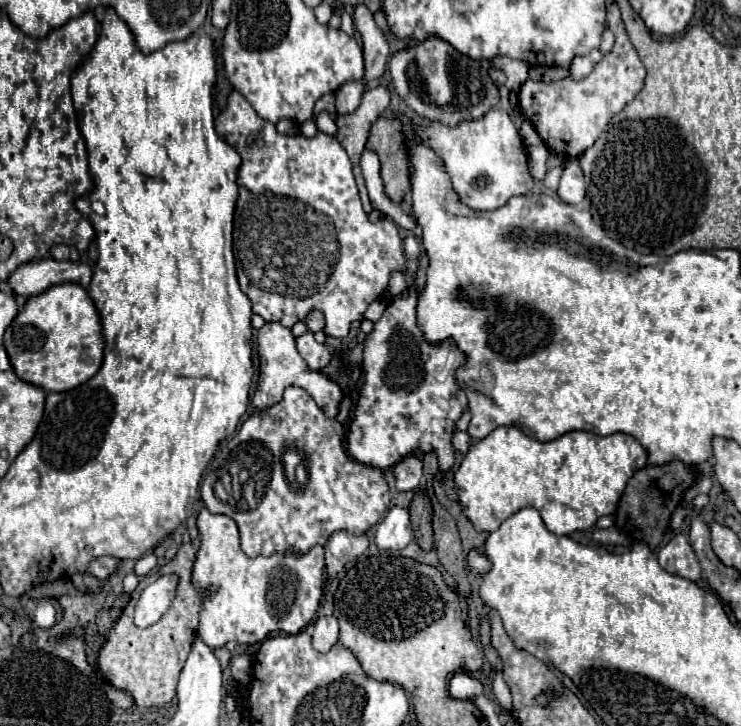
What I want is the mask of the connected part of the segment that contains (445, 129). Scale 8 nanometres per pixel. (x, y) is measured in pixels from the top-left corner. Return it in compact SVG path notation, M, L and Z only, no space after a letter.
M501 86L499 94L498 105L502 106L501 109L496 105L482 118L466 120L458 126L430 122L428 128L420 132L422 144L434 150L438 158L442 158L444 170L450 176L452 190L456 192L456 196L476 212L502 208L512 196L528 194L534 188L526 164L526 146L520 144L522 138L509 116L510 90L506 86Z

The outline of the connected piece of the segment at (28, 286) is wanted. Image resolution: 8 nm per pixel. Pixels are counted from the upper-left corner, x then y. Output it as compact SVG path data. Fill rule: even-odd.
M52 258L40 260L40 262L28 262L24 266L18 266L8 276L8 286L18 296L34 296L46 292L50 286L64 284L64 282L76 282L82 288L88 288L92 278L92 268L80 262L58 262Z

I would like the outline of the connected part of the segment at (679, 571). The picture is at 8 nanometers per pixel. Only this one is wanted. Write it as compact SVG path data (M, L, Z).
M678 534L672 542L668 542L660 552L658 552L658 562L660 566L676 576L682 576L686 580L696 582L700 578L700 562L684 534Z

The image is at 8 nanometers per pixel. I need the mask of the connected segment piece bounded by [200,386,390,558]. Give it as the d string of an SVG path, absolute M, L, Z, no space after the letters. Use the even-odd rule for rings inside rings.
M290 386L286 388L282 402L278 402L270 410L250 416L238 430L238 434L222 444L222 448L216 452L214 460L206 468L206 476L200 486L202 500L212 514L230 516L238 524L240 544L248 558L272 556L274 552L306 554L314 546L324 546L336 530L346 530L354 536L362 536L374 524L378 524L380 518L384 518L390 506L390 492L384 472L380 468L354 460L344 446L344 438L344 424L340 424L336 418L326 418L326 414L322 414L322 410L316 406L306 390ZM288 448L294 448L306 458L306 486L292 486L284 474L282 454Z

